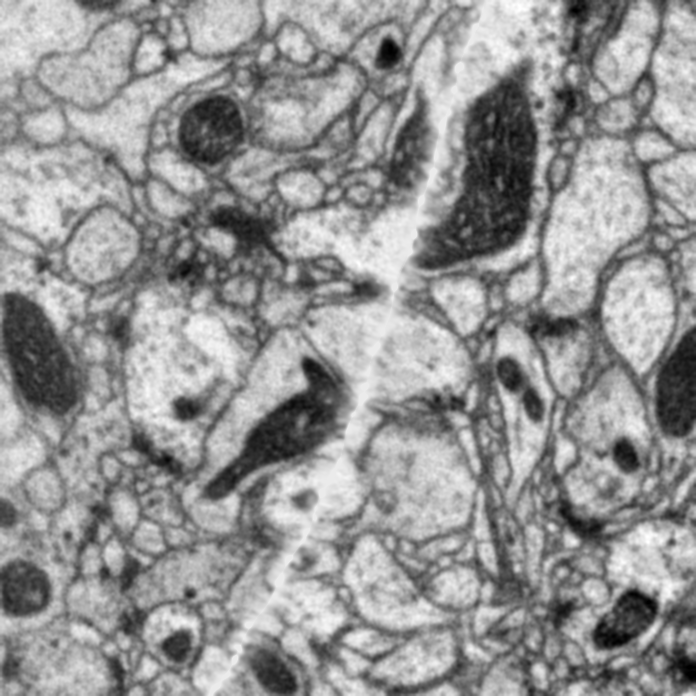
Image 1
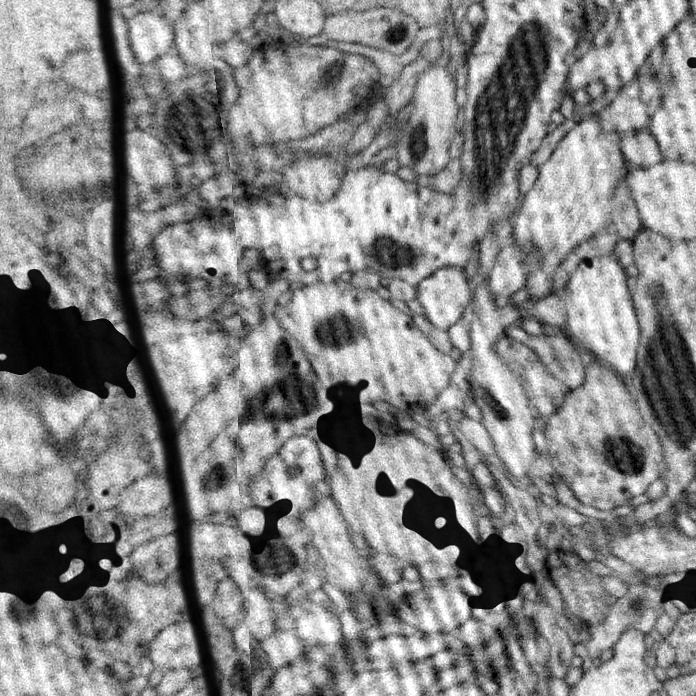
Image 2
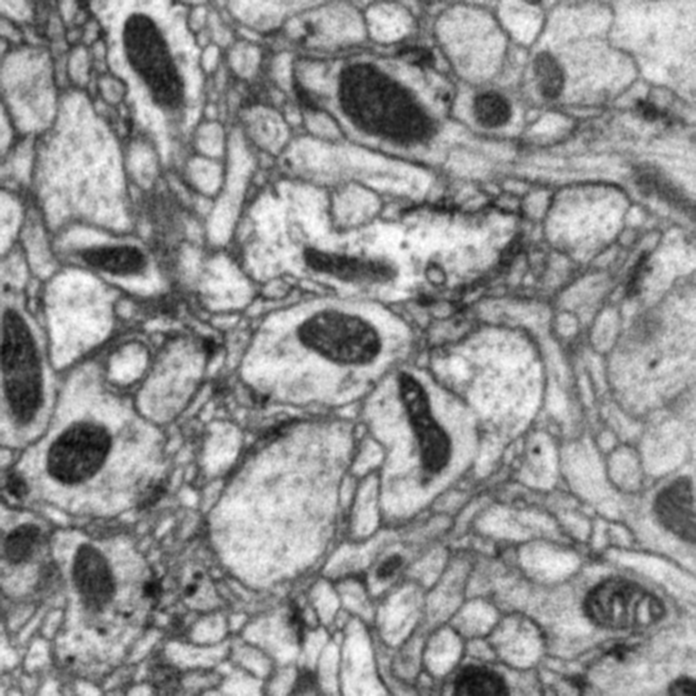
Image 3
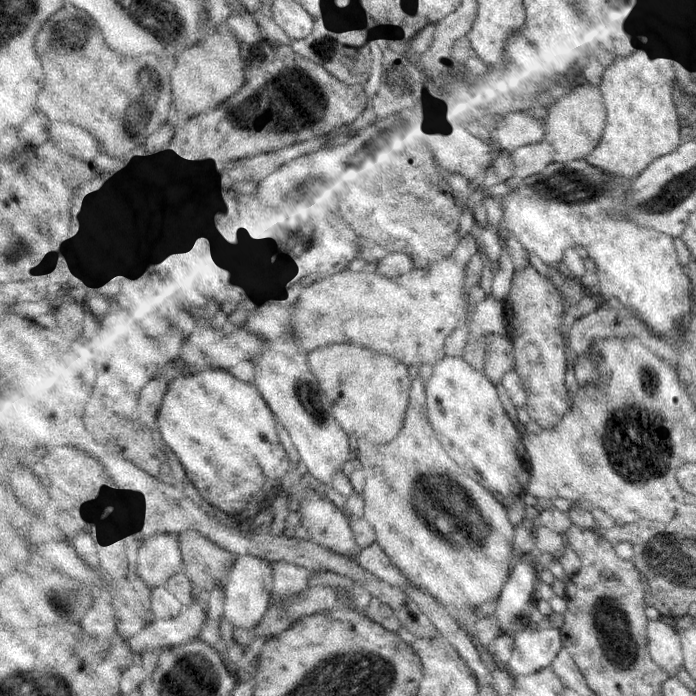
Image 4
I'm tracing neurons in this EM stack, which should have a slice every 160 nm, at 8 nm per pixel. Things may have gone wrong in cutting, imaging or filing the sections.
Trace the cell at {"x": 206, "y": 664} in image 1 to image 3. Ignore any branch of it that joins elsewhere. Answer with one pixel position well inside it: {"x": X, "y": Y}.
{"x": 443, "y": 647}

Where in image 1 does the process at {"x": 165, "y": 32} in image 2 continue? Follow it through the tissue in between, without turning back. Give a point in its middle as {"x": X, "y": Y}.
{"x": 154, "y": 52}

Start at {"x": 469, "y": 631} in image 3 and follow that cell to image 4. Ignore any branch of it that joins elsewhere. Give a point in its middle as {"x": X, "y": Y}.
{"x": 160, "y": 634}

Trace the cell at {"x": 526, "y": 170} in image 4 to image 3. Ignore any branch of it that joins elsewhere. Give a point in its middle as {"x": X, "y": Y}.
{"x": 206, "y": 177}

